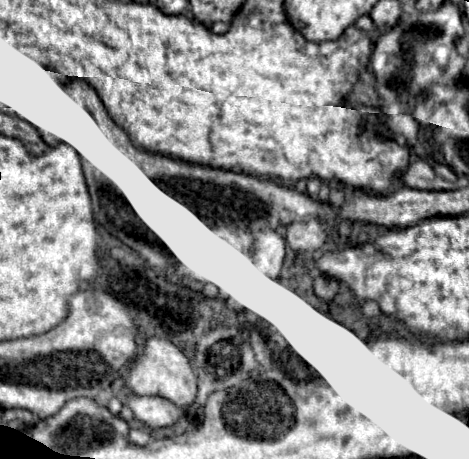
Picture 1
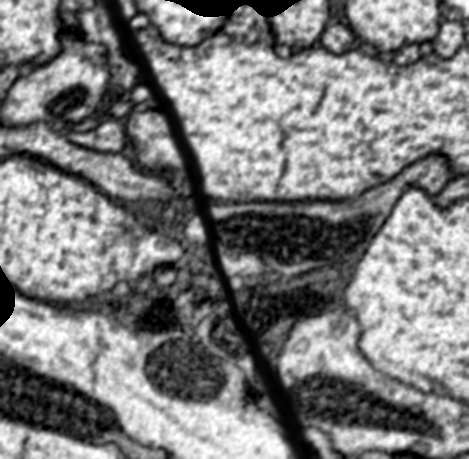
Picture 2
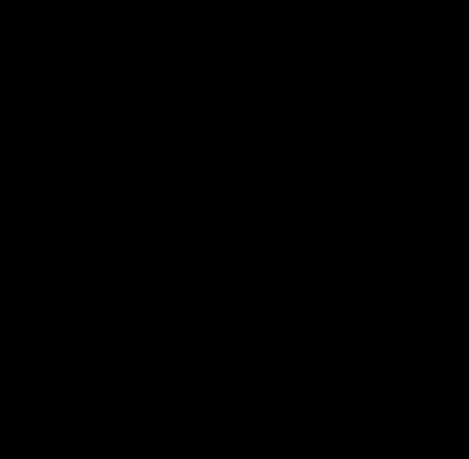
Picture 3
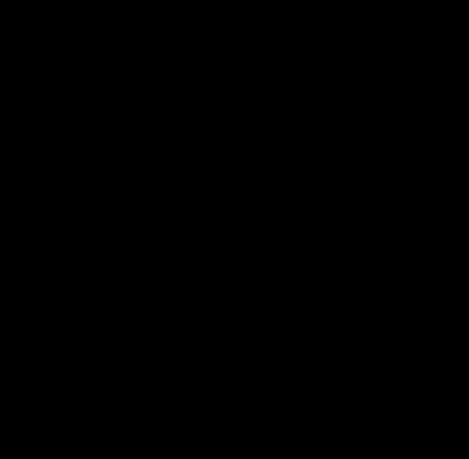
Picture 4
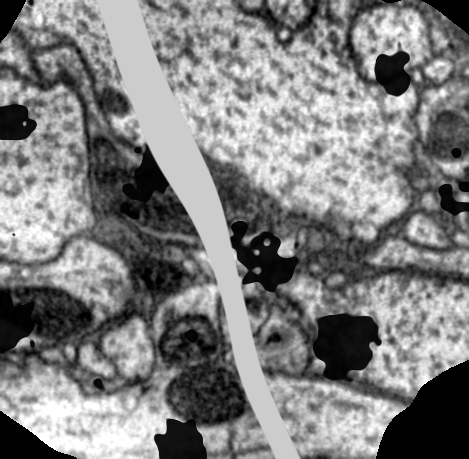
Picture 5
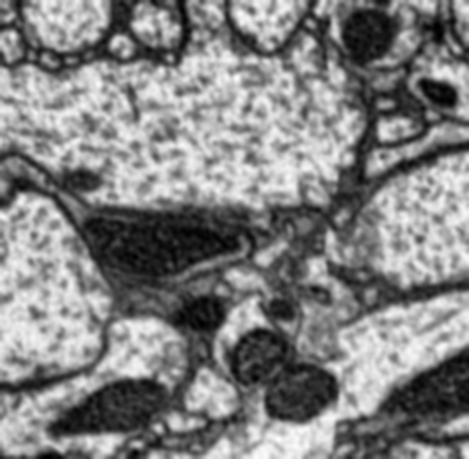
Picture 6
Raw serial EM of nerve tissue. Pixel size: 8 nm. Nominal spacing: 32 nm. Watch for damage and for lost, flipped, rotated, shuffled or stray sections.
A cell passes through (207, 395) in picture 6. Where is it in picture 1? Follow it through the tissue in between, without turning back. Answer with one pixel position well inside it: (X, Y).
(163, 371)

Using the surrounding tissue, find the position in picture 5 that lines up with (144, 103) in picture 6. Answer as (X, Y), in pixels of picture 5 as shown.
(241, 57)

